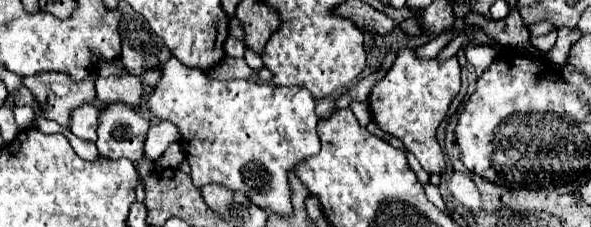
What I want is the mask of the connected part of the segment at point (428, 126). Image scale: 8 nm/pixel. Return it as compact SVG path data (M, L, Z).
M412 48L398 50L398 58L386 76L372 88L368 106L380 130L396 136L422 164L428 174L442 174L446 170L444 154L436 138L436 128L444 120L452 98L460 92L458 58L444 62L420 60Z

